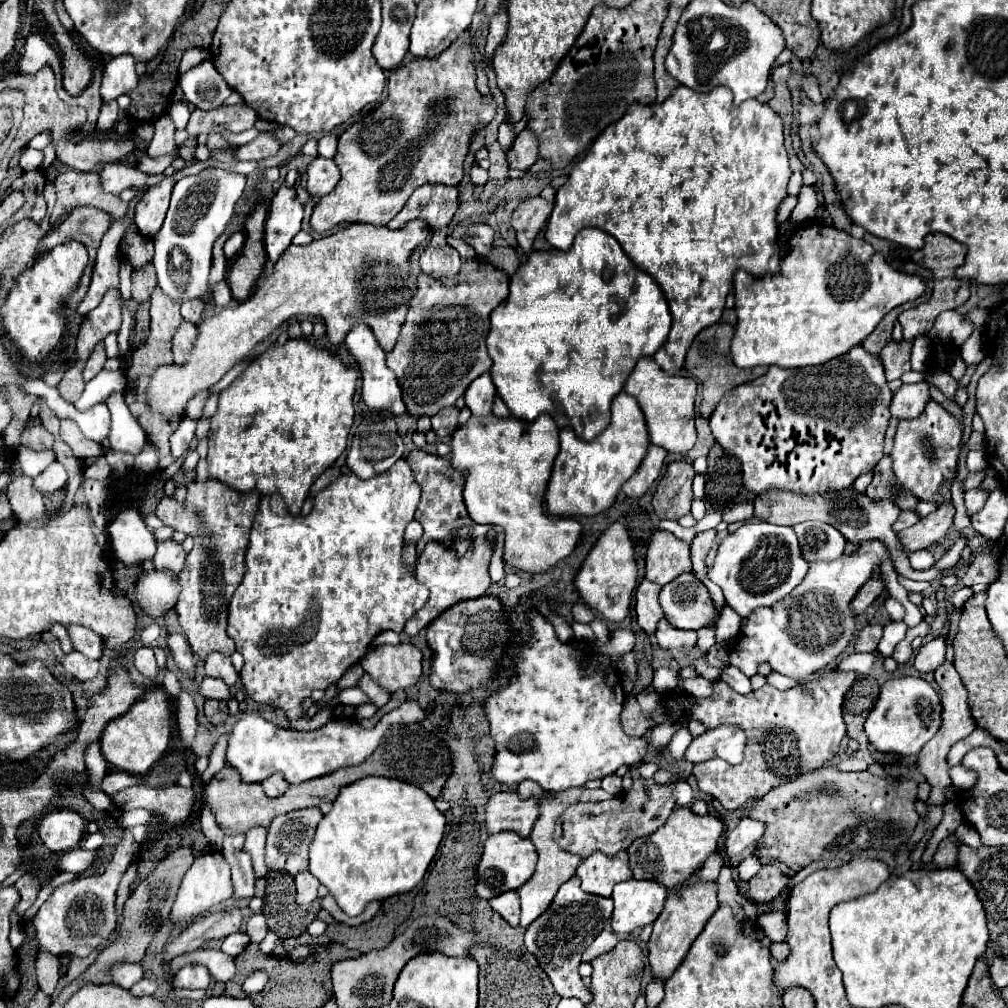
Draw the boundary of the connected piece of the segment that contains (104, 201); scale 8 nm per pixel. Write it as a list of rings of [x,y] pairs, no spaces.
[[[68,170],[60,176],[56,176],[54,184],[56,184],[58,200],[54,206],[54,216],[50,216],[50,222],[56,222],[56,218],[66,208],[76,208],[76,206],[84,206],[84,204],[108,210],[114,220],[118,220],[126,214],[126,202],[122,202],[114,194],[104,192],[100,186],[98,174]]]

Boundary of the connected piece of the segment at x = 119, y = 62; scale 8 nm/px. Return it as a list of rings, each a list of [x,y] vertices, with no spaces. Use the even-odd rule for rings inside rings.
[[[116,56],[104,66],[102,74],[102,100],[110,102],[122,94],[128,94],[138,84],[134,56]]]

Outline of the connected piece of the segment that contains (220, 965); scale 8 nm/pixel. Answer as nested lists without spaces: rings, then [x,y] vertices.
[[[200,948],[200,950],[188,952],[188,954],[176,956],[166,964],[166,968],[162,968],[162,972],[176,974],[186,964],[202,964],[202,966],[206,966],[210,970],[210,974],[220,982],[228,982],[236,972],[234,956],[228,956],[222,950],[212,950],[212,948],[206,948],[206,950]]]

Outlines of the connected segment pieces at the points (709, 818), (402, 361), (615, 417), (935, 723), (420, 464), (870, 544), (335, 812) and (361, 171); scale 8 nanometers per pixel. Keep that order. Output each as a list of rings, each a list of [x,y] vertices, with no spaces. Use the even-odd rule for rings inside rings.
[[[686,806],[676,808],[660,830],[630,844],[630,848],[626,850],[630,858],[630,870],[636,880],[654,880],[662,882],[666,888],[674,888],[702,868],[704,860],[718,848],[718,838],[722,836],[722,830],[722,820],[712,814],[698,816]]]
[[[476,258],[462,262],[462,268],[454,278],[432,278],[428,274],[418,276],[418,288],[410,300],[400,336],[394,348],[386,352],[386,364],[398,378],[408,414],[434,416],[442,408],[452,406],[474,378],[490,370],[492,360],[484,342],[490,330],[490,312],[508,296],[508,280],[508,274],[494,268],[490,262],[478,262]]]
[[[620,392],[612,400],[612,418],[608,428],[592,442],[576,438],[574,430],[560,430],[560,452],[554,460],[552,476],[544,494],[546,508],[554,516],[594,516],[612,506],[622,484],[640,466],[648,448],[648,430],[638,402]]]
[[[892,678],[884,682],[878,702],[874,704],[870,716],[866,718],[866,734],[870,744],[878,752],[896,752],[902,756],[912,756],[922,750],[922,746],[934,738],[942,724],[942,700],[940,694],[924,678]]]
[[[412,450],[406,456],[406,462],[416,478],[416,482],[422,488],[422,498],[416,510],[416,520],[424,526],[424,534],[416,544],[418,554],[424,550],[424,546],[428,542],[440,542],[448,548],[458,548],[458,546],[470,546],[472,544],[472,534],[474,534],[474,526],[476,522],[468,516],[468,510],[464,506],[464,498],[462,498],[462,486],[464,486],[464,474],[454,470],[450,460],[428,454],[424,450]]]
[[[868,540],[852,554],[842,554],[832,562],[810,564],[808,578],[804,578],[784,602],[770,608],[756,608],[742,624],[742,638],[730,646],[730,664],[746,676],[754,676],[756,666],[768,662],[776,672],[798,682],[832,664],[854,638],[856,618],[848,610],[848,602],[854,598],[856,590],[872,578],[874,568],[882,564],[884,556],[890,558],[890,548],[878,540]]]
[[[362,778],[340,790],[332,810],[320,820],[314,842],[310,846],[310,874],[330,890],[336,904],[348,916],[358,916],[370,902],[410,892],[424,878],[438,850],[438,844],[442,842],[444,826],[444,814],[418,786],[390,778]]]
[[[464,30],[464,34],[440,56],[426,60],[418,58],[396,68],[388,78],[386,100],[368,116],[374,122],[364,122],[362,118],[346,128],[338,140],[338,150],[334,156],[334,162],[340,170],[340,182],[314,206],[310,218],[314,232],[332,230],[342,222],[368,222],[374,226],[384,226],[396,216],[396,212],[402,210],[404,202],[418,186],[426,182],[448,186],[460,184],[464,176],[462,164],[468,154],[468,144],[474,136],[474,130],[488,124],[496,112],[494,100],[486,102],[476,90],[470,36],[470,30]]]

